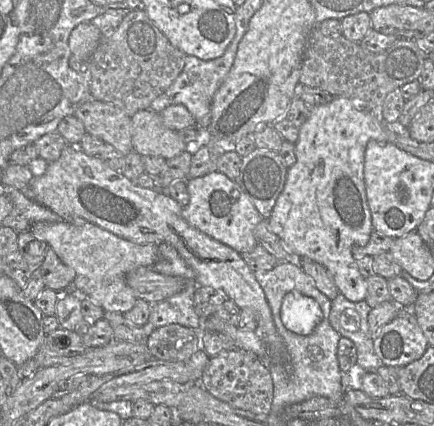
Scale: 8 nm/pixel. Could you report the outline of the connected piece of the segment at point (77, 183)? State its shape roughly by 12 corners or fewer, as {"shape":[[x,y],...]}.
{"shape":[[69,144],[20,191],[74,224],[168,243],[253,309],[267,358],[286,348],[241,253],[191,226],[169,195]]}

